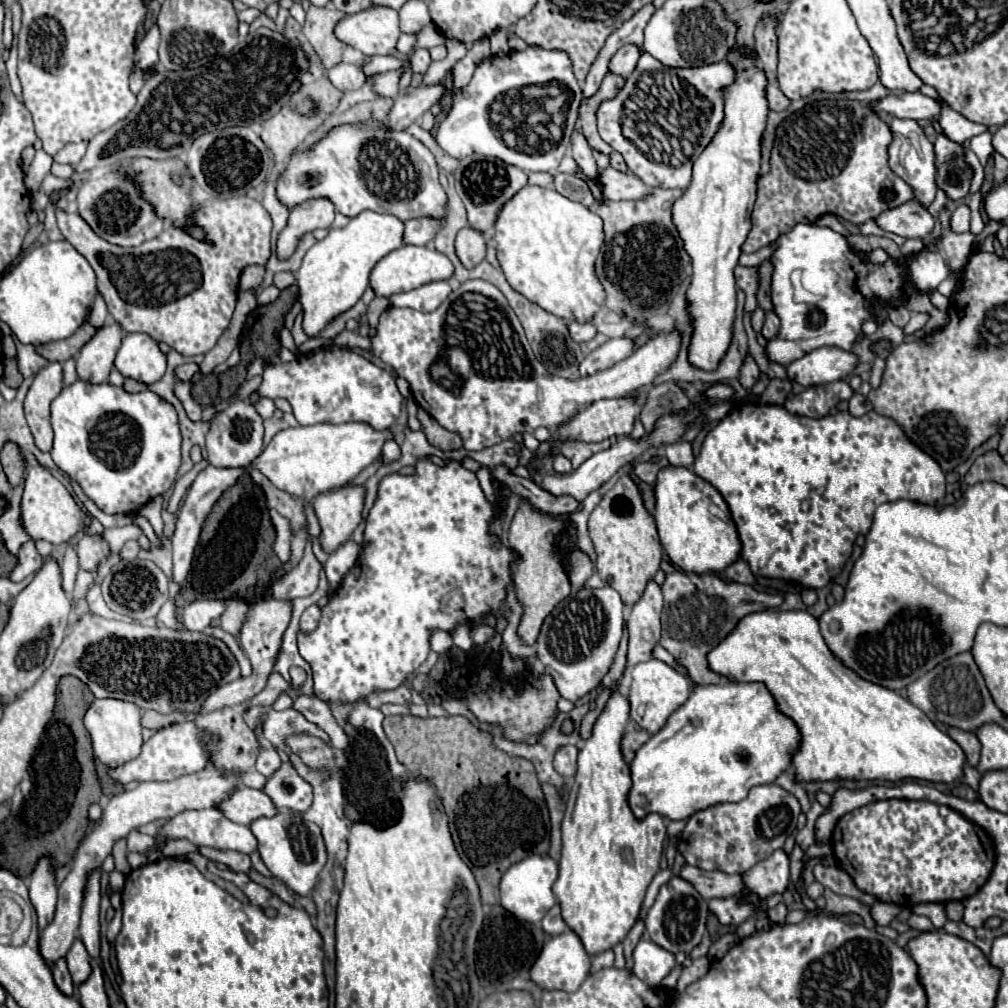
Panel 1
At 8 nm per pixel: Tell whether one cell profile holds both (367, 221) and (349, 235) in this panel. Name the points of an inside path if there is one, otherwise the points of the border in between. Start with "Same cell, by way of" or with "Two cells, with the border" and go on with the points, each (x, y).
Same cell, by way of (358, 226)

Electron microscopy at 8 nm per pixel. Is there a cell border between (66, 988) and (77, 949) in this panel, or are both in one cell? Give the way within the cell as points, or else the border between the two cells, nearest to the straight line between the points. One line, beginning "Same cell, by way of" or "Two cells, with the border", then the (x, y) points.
Two cells, with the border (65, 958), (68, 970), (70, 971), (70, 976), (72, 977), (73, 985), (75, 987)

